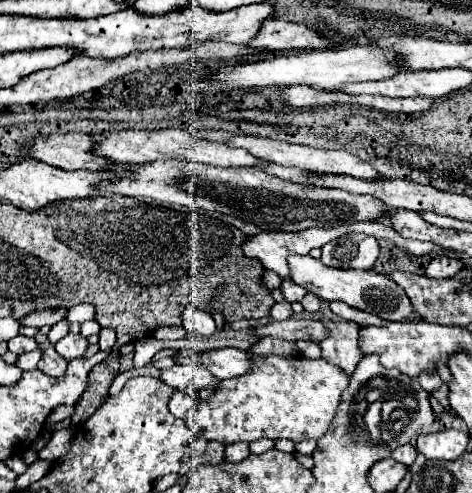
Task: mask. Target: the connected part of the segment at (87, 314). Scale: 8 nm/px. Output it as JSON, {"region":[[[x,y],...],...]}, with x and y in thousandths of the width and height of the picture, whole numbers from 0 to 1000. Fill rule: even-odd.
{"region":[[[165,617],[157,621],[153,629],[144,629],[144,641],[140,641],[148,653],[178,653],[178,649],[195,649],[199,645],[199,625],[191,617]]]}

